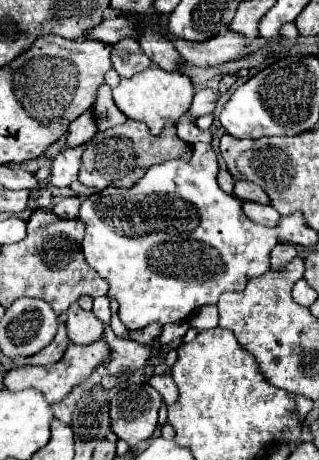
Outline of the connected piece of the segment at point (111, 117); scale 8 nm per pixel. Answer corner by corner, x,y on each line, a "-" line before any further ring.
100,86
96,102
94,102
94,114
98,122
98,130
108,130
118,124
124,124
128,118
118,110
118,106
112,100
112,88
110,86

